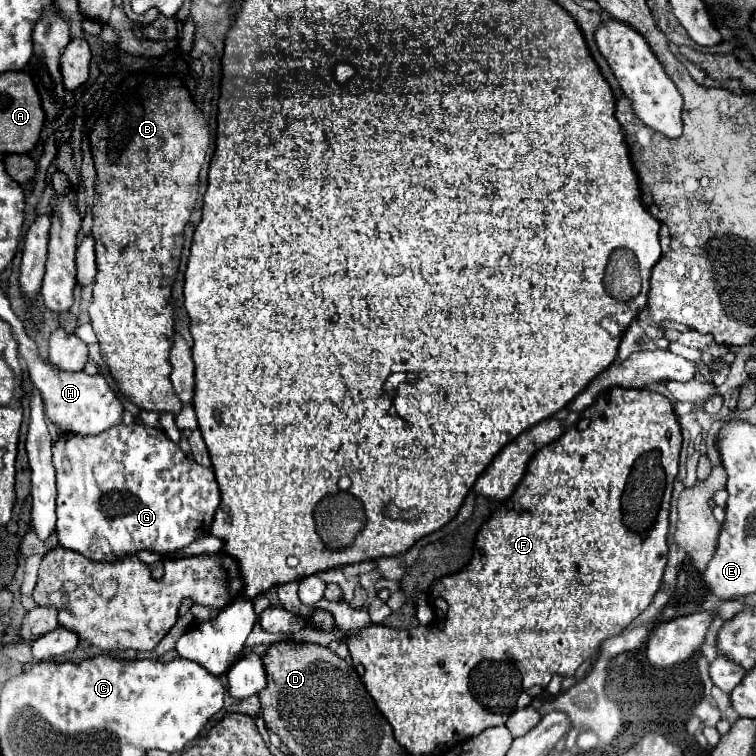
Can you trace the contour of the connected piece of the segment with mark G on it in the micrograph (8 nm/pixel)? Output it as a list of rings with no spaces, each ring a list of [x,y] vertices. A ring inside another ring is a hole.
[[[120,424],[96,436],[66,432],[56,438],[52,452],[58,484],[56,532],[60,546],[76,550],[92,560],[114,560],[118,556],[136,554],[138,550],[166,556],[186,548],[196,538],[210,534],[214,512],[220,504],[214,472],[188,458],[160,428]]]

